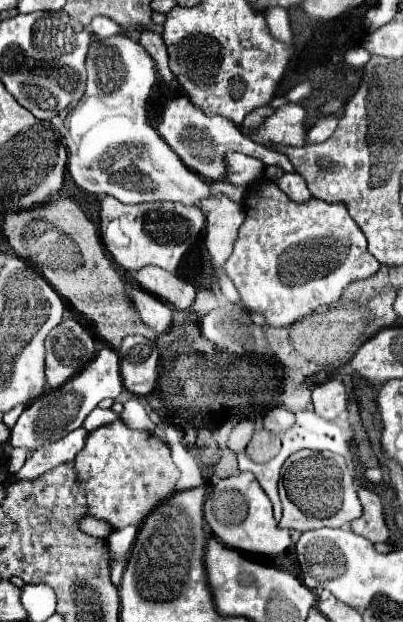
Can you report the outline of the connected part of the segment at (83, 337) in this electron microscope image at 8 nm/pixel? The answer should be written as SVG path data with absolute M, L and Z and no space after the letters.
M60 322L46 338L46 380L48 386L60 388L78 374L96 354L92 336L76 322Z

